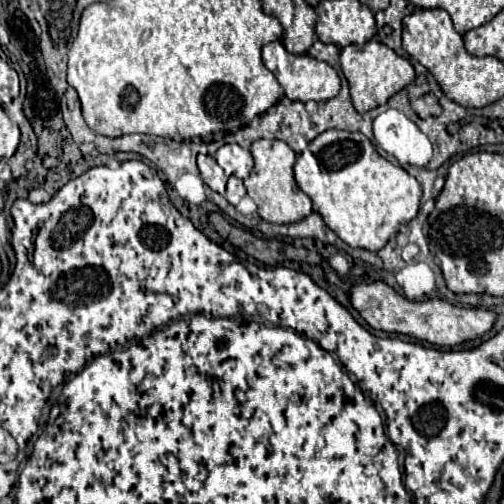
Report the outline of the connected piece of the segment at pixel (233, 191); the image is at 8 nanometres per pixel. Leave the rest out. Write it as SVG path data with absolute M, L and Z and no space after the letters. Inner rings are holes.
M230 176L230 178L228 178L228 188L226 188L226 200L228 200L232 206L236 206L236 204L242 200L244 194L246 194L246 188L244 188L242 180L236 178L236 176Z

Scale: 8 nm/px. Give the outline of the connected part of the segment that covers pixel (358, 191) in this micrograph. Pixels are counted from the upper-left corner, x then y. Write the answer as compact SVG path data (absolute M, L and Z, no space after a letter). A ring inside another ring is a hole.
M326 130L316 136L308 149L297 156L294 177L300 190L310 196L314 210L326 226L352 248L384 248L398 228L410 222L420 208L420 182L404 168L382 158L362 132Z

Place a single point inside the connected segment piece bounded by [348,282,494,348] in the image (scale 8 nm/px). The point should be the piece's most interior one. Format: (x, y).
(440, 323)

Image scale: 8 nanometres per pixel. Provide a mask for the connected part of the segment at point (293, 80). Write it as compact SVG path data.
M282 42L266 44L262 48L262 60L264 60L266 68L276 76L276 80L280 82L280 86L284 88L284 92L286 92L286 96L290 100L324 102L324 100L334 98L338 94L338 90L340 90L340 78L338 78L338 74L336 74L336 70L332 66L328 66L326 62L320 62L320 60L314 60L308 54L302 54L302 56L290 54L282 46Z

